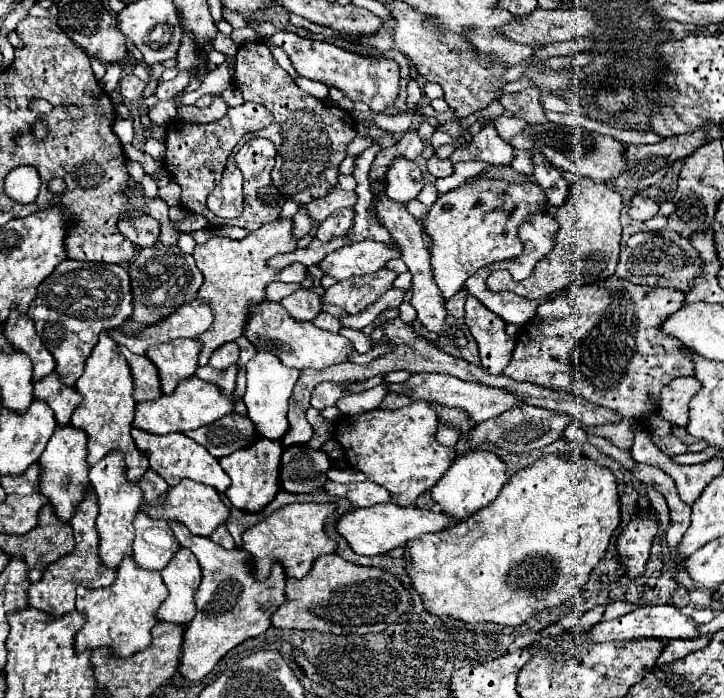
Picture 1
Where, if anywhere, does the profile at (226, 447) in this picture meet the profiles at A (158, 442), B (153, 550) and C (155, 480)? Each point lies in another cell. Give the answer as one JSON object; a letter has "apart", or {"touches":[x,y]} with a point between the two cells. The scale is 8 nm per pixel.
{"A":{"touches":[201,445]},"B":"apart","C":"apart"}

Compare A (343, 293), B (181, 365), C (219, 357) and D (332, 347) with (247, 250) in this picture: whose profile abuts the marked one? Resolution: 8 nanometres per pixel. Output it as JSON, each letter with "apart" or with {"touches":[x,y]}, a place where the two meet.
{"A":"apart","B":{"touches":[199,350]},"C":{"touches":[218,347]},"D":{"touches":[251,316]}}

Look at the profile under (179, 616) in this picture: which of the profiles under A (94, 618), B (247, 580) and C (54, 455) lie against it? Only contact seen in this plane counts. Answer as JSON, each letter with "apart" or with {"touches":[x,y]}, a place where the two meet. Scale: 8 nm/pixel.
{"A":{"touches":[165,598]},"B":{"touches":[200,580]},"C":"apart"}

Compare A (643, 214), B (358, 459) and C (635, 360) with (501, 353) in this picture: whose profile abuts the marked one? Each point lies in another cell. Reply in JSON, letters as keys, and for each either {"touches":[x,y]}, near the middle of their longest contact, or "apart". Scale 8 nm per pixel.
{"A":"apart","B":"apart","C":{"touches":[510,357]}}

